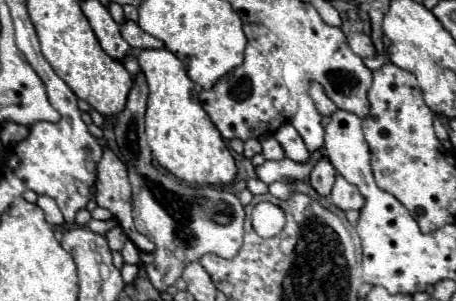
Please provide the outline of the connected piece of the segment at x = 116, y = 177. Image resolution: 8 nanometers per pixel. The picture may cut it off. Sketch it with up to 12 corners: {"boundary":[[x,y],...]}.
{"boundary":[[103,148],[95,202],[111,210],[129,240],[143,252],[153,242],[137,232],[129,206],[125,164]]}

